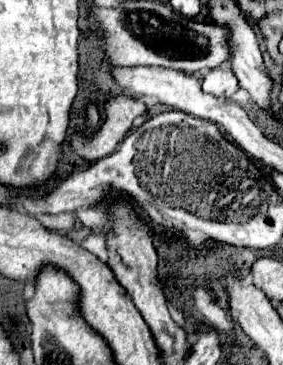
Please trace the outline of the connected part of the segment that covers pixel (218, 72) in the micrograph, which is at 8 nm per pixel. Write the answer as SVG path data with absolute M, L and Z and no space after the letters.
M224 64L224 66L210 70L202 80L202 90L212 96L230 98L238 88L240 86L238 86L238 80L236 80L230 64Z

